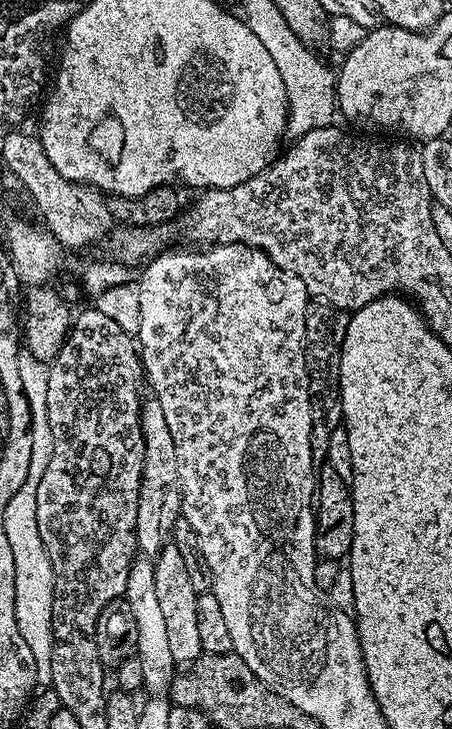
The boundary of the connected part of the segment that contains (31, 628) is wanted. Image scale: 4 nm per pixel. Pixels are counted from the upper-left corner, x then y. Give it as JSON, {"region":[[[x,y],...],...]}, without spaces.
{"region":[[[36,452],[36,456],[30,454],[26,482],[22,482],[18,494],[10,498],[10,506],[6,506],[6,514],[2,517],[6,542],[10,542],[10,554],[14,554],[14,618],[22,638],[26,638],[26,646],[30,646],[30,654],[34,654],[36,682],[40,686],[52,682],[52,607],[56,589],[54,566],[46,554],[42,534],[38,532],[38,482],[42,474],[46,474],[44,460],[50,460],[48,452]]]}

